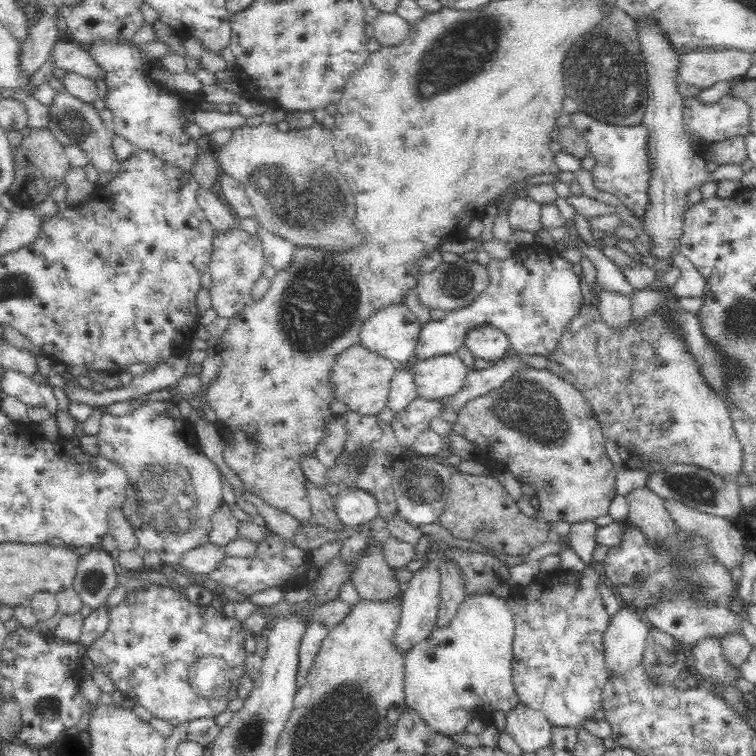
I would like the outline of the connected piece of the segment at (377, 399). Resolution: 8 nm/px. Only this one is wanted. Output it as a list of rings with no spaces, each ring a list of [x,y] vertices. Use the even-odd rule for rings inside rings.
[[[362,342],[353,344],[338,356],[336,364],[332,366],[332,384],[335,386],[337,400],[361,414],[379,414],[389,406],[396,369],[397,363],[392,359],[368,349]]]

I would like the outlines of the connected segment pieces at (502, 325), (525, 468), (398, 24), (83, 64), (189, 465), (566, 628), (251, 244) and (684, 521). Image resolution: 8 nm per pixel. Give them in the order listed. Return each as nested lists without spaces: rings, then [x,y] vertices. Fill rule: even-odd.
[[[538,241],[519,244],[508,258],[490,257],[485,274],[488,280],[484,290],[471,303],[423,326],[415,350],[418,358],[454,353],[464,346],[468,334],[484,326],[506,334],[518,353],[548,357],[558,350],[568,326],[585,308],[582,278],[576,274],[572,260],[561,256],[556,247]]]
[[[526,368],[524,372],[520,370],[520,374],[514,374],[500,387],[466,400],[457,413],[452,431],[474,444],[476,455],[472,460],[489,465],[494,472],[511,472],[518,482],[534,487],[540,504],[539,520],[547,523],[557,520],[568,523],[594,521],[598,516],[608,514],[610,501],[616,494],[617,472],[607,456],[606,438],[600,429],[595,410],[585,399],[583,392],[572,383],[548,368]]]
[[[381,12],[372,22],[374,34],[380,46],[400,44],[408,36],[411,24],[396,12]]]
[[[70,39],[58,41],[54,48],[52,59],[56,61],[56,67],[68,71],[77,72],[85,77],[100,78],[101,72],[96,63],[88,57],[87,51],[83,50],[81,43],[75,43]]]
[[[162,400],[134,406],[122,416],[104,414],[100,418],[100,432],[97,437],[100,448],[98,456],[118,467],[127,478],[119,506],[126,523],[132,529],[132,537],[136,539],[137,546],[142,550],[158,553],[162,562],[177,568],[181,552],[208,543],[209,532],[213,528],[212,516],[225,504],[221,473],[200,451],[195,424],[188,417],[182,416],[177,400]]]
[[[586,566],[578,572],[572,572],[572,574],[568,572],[566,576],[564,576],[564,572],[562,574],[554,574],[554,576],[548,578],[548,584],[546,582],[542,584],[542,580],[538,580],[538,582],[530,582],[528,585],[517,585],[515,588],[511,588],[508,600],[505,600],[508,608],[512,611],[514,622],[516,623],[512,665],[514,687],[518,691],[520,702],[541,712],[551,725],[560,726],[560,728],[566,728],[566,726],[576,727],[585,720],[592,719],[594,712],[601,708],[601,692],[609,679],[608,673],[606,673],[606,665],[604,664],[603,636],[610,618],[608,613],[606,613],[606,604],[602,600],[602,594],[600,594],[600,583],[599,574],[591,567]]]
[[[240,228],[226,234],[215,234],[214,250],[208,269],[211,271],[211,306],[220,318],[232,318],[250,300],[250,292],[262,274],[263,252],[257,240],[257,235],[250,236]]]
[[[664,497],[666,509],[674,523],[689,532],[701,532],[711,540],[712,549],[729,569],[738,568],[744,562],[744,556],[751,550],[745,535],[731,526],[724,517],[700,512],[686,505],[678,497]]]

